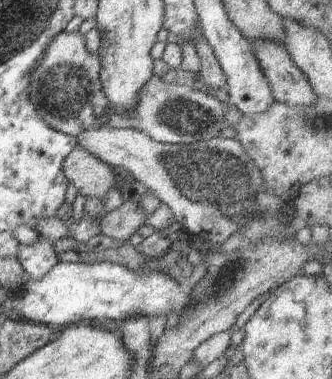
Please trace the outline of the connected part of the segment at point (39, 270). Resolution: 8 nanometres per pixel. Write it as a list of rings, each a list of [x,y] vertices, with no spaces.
[[[39,236],[40,241],[38,243],[32,243],[32,245],[18,243],[16,259],[28,272],[31,279],[42,279],[58,263],[52,246],[53,242],[48,237]]]

